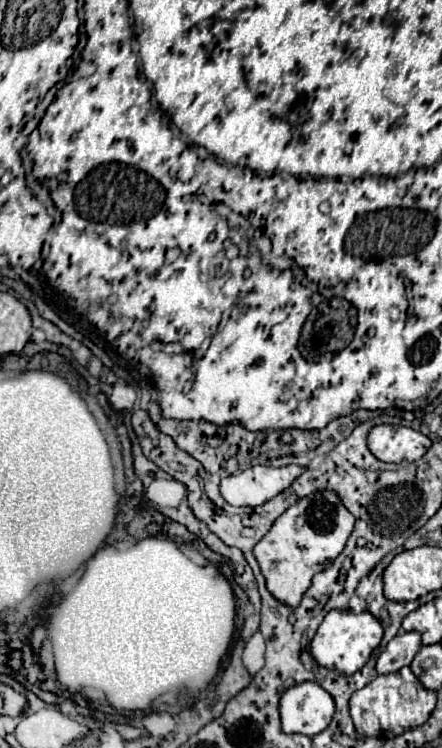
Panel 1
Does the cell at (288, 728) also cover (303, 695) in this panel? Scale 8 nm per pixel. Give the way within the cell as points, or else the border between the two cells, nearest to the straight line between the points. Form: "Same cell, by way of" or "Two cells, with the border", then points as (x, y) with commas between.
Same cell, by way of (291, 708)

